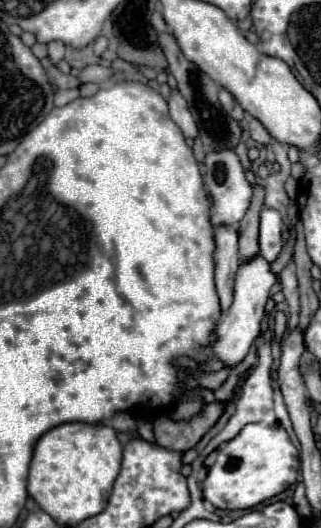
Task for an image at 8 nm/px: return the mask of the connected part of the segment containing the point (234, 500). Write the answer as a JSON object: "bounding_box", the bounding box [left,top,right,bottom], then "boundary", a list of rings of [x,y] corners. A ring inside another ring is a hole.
{"bounding_box":[193,422,299,510],"boundary":[[[261,422],[243,426],[243,430],[233,440],[221,444],[217,450],[215,464],[208,458],[211,458],[210,454],[206,458],[207,461],[203,462],[204,468],[200,468],[195,473],[193,482],[198,484],[201,491],[203,484],[204,503],[209,502],[225,510],[253,508],[277,496],[279,492],[287,490],[293,482],[297,482],[297,474],[299,474],[299,452],[289,440],[289,434],[285,432],[285,428],[267,426]],[[203,469],[205,472],[209,469],[207,478],[201,473]]]}

